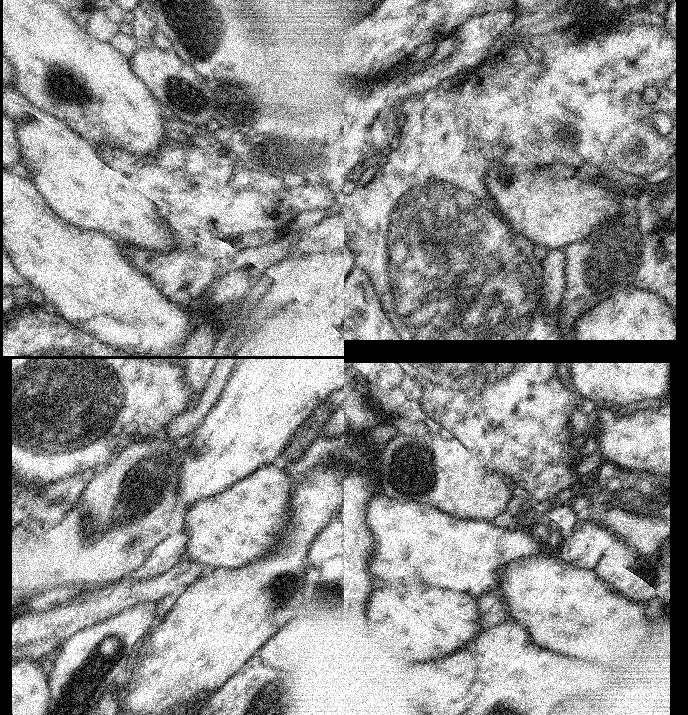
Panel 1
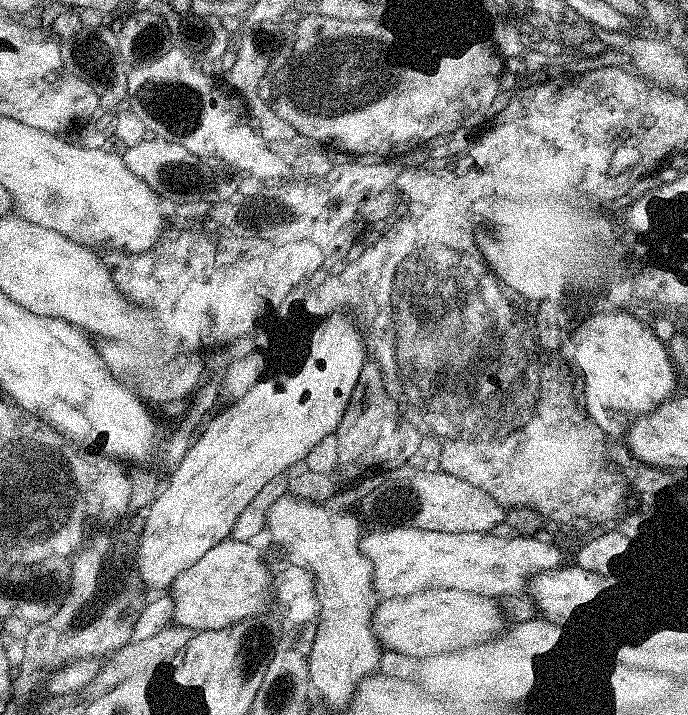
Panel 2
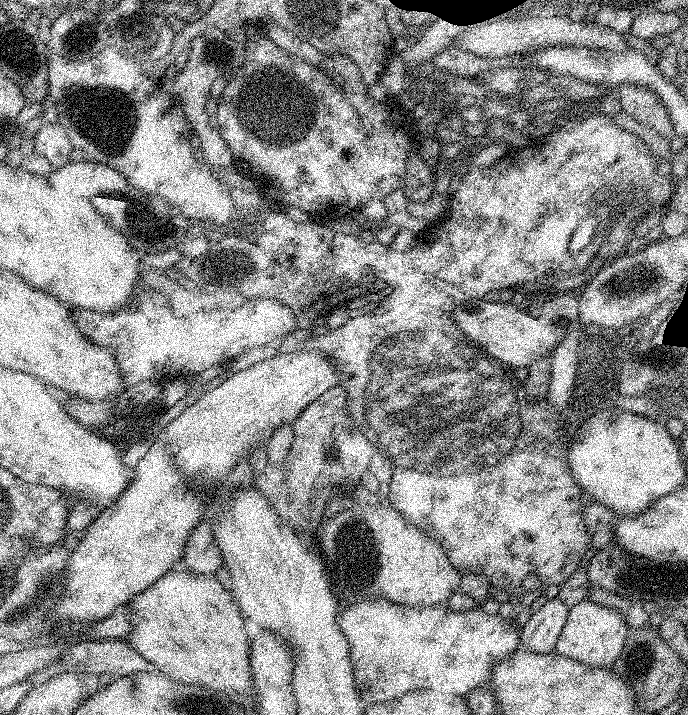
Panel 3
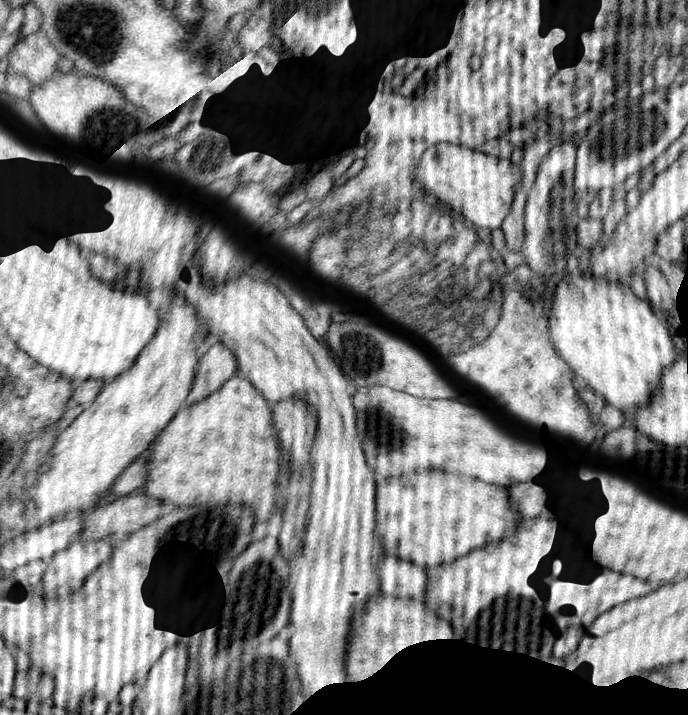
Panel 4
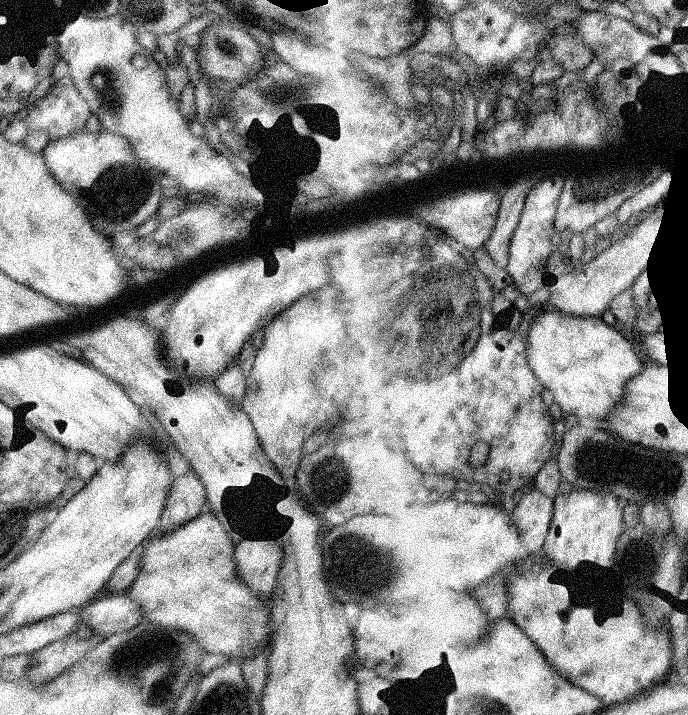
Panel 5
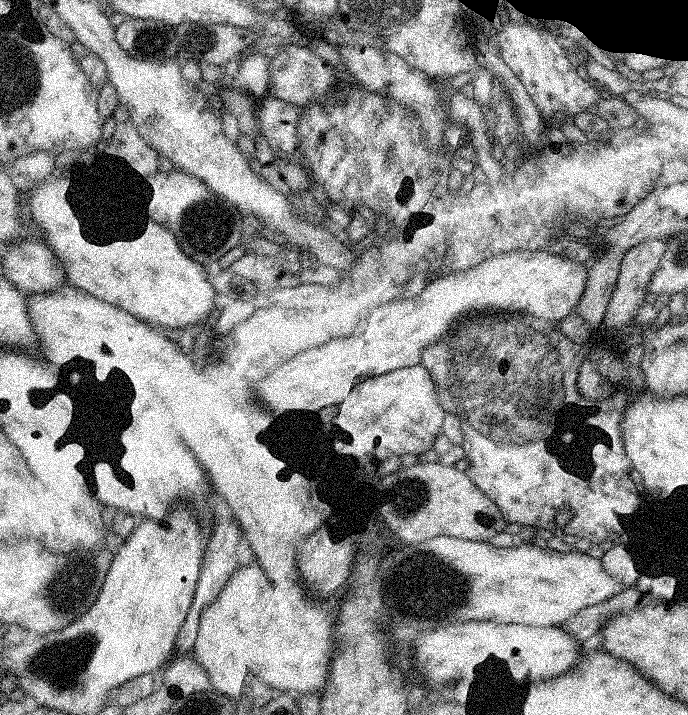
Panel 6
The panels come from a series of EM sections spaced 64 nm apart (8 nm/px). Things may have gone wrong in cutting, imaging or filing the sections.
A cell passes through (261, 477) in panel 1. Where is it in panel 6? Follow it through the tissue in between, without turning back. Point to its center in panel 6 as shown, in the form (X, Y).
(244, 646)

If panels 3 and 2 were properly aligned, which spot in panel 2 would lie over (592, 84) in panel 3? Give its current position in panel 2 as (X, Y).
(608, 36)

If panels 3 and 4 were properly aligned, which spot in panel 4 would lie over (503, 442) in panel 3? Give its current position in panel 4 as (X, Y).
(487, 318)

